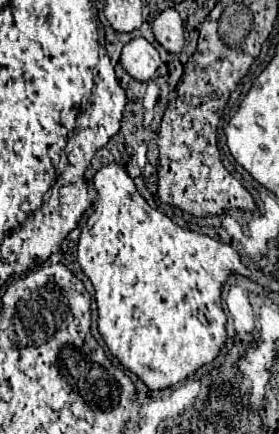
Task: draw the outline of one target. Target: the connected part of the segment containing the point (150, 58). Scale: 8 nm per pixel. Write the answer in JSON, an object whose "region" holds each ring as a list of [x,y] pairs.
{"region":[[[138,37],[138,39],[128,41],[122,47],[120,65],[136,81],[146,83],[156,75],[156,69],[160,65],[160,55],[144,37]]]}

